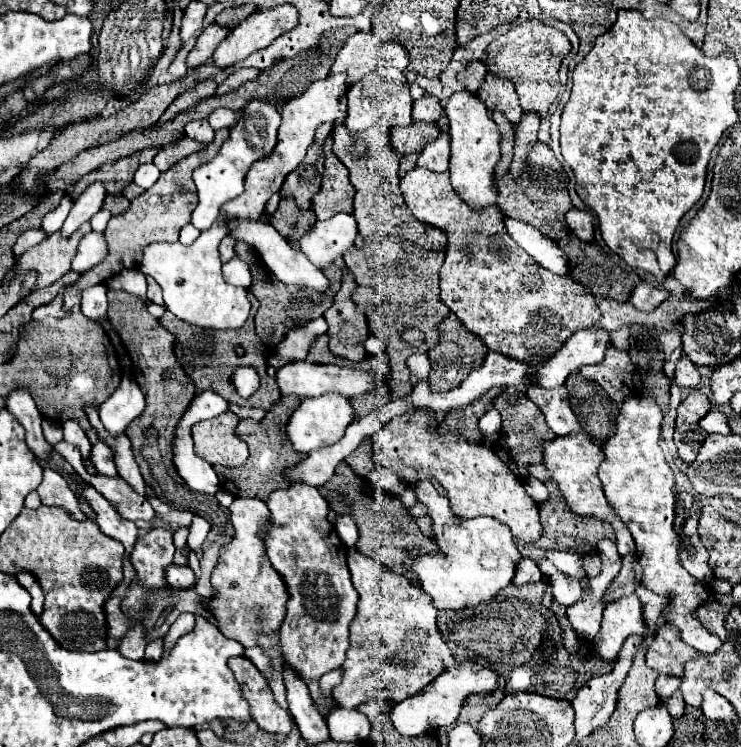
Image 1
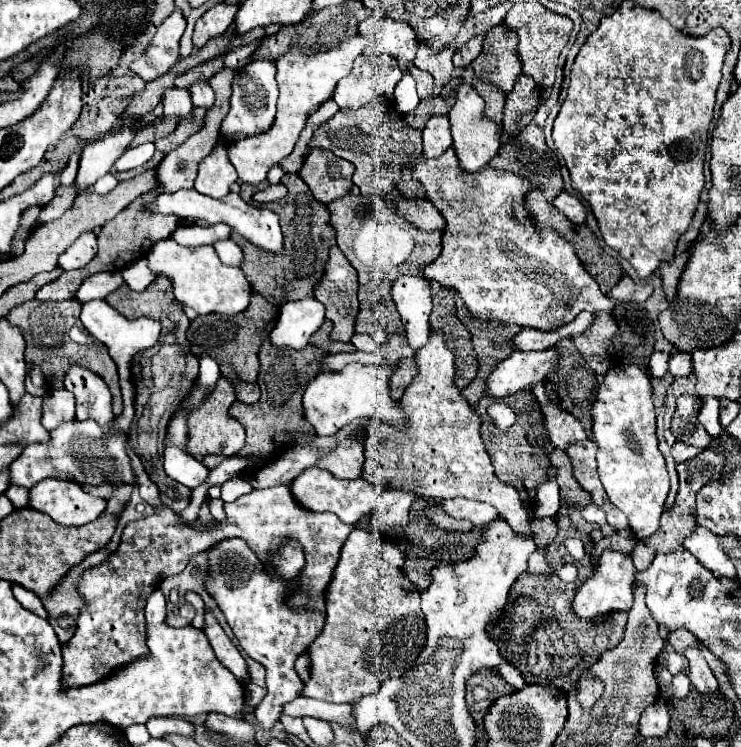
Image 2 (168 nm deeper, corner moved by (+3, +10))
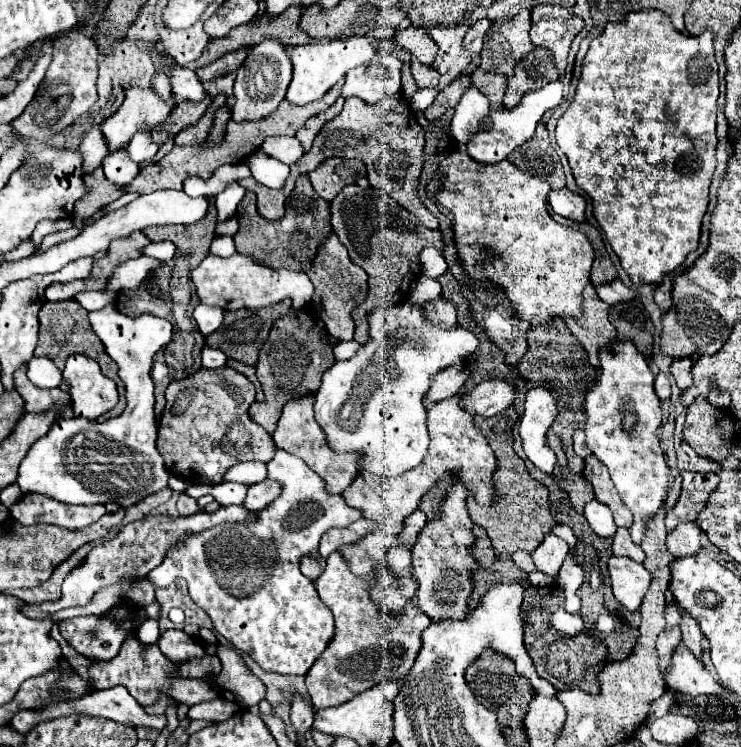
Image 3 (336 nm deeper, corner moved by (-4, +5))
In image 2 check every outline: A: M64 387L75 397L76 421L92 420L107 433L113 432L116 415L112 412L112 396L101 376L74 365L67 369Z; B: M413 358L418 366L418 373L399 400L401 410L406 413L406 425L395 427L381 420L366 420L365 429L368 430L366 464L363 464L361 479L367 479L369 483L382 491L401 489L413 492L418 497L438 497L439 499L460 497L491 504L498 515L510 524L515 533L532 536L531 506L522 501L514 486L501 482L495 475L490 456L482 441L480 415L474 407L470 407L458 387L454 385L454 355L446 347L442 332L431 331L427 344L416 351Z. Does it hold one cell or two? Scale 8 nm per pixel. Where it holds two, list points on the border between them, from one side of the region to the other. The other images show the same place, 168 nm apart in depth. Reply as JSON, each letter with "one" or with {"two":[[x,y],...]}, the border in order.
{"A":"one","B":"one"}

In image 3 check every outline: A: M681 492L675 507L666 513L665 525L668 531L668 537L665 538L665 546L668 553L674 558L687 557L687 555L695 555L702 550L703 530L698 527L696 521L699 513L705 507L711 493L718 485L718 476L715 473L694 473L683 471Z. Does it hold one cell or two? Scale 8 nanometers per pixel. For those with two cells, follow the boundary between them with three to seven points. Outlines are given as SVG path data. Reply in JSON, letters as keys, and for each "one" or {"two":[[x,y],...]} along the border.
{"A":{"two":[[695,522],[681,522],[668,534]]}}

